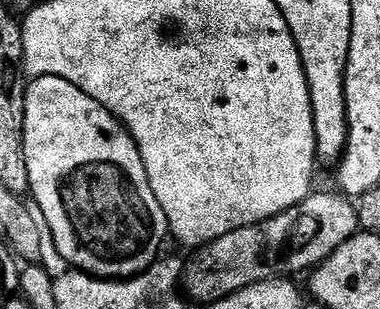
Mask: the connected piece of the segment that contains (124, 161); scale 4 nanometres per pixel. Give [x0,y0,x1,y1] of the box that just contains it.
[25,76,168,280]

